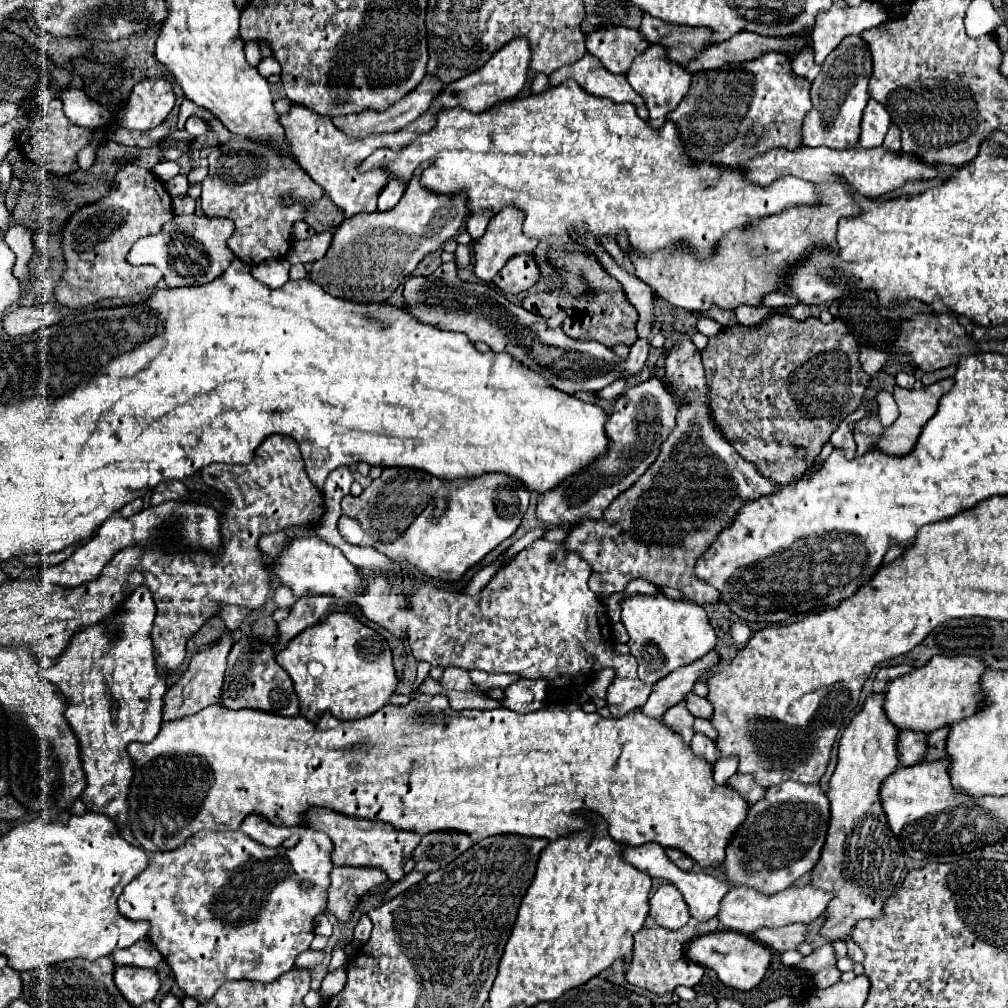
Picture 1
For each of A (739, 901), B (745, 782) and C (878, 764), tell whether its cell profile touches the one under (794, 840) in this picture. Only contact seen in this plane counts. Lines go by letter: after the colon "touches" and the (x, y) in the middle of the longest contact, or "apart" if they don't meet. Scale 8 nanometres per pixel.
A: touches (759, 891)
B: touches (759, 799)
C: touches (826, 832)

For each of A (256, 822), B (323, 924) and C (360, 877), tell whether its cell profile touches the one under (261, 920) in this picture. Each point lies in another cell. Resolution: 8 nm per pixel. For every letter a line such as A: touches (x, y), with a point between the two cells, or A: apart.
A: touches (257, 841)
B: touches (314, 922)
C: touches (328, 887)

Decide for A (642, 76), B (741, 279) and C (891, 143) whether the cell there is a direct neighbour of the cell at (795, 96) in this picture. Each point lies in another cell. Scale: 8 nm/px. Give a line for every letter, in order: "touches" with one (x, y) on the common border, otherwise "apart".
A: touches (682, 98)
B: touches (769, 151)
C: apart

